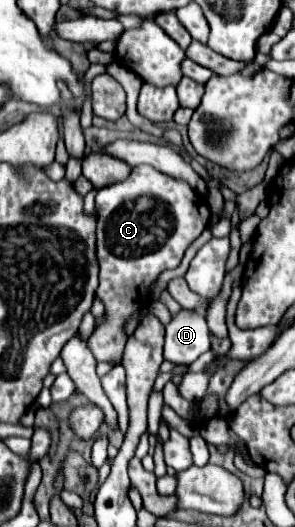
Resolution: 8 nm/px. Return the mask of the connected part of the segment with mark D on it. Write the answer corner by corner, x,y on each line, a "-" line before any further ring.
181,309
165,325
165,359
177,365
191,365
211,349
211,331
205,315

